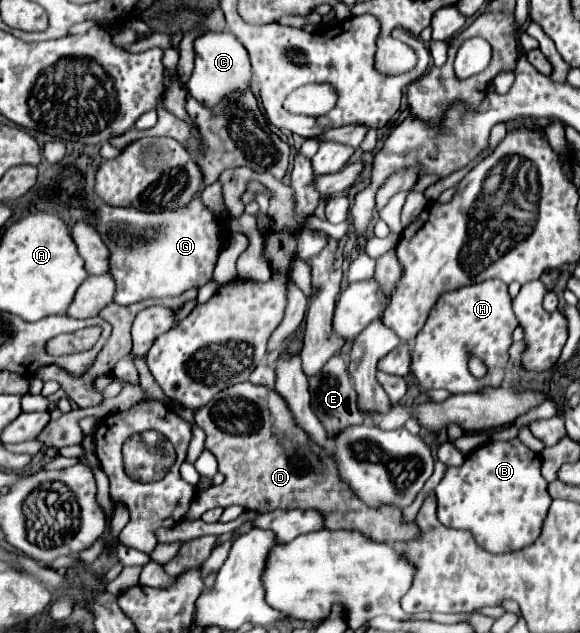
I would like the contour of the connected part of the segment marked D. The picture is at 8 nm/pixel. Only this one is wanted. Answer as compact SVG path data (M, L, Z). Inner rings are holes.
M250 382L234 384L222 392L218 392L206 406L194 410L196 424L206 432L206 450L210 450L218 460L218 470L226 476L220 486L210 486L206 492L198 492L184 516L186 522L200 520L200 516L212 508L226 508L232 504L244 506L246 510L292 510L292 508L314 508L324 514L324 528L328 530L362 530L380 542L410 542L420 538L420 528L416 522L404 522L404 510L392 504L384 504L380 508L370 508L364 500L356 496L356 492L344 484L338 472L338 464L330 448L318 446L294 420L286 400L274 390L266 386L254 386Z

